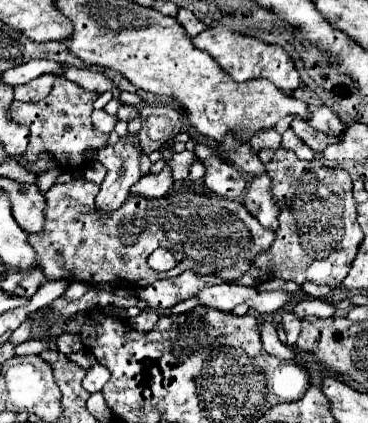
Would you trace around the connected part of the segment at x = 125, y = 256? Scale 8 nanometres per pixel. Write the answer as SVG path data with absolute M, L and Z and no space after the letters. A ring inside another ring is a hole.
M79 179L53 185L45 193L47 227L29 235L29 239L31 245L35 245L37 261L49 281L67 279L87 285L109 283L113 287L139 291L157 279L195 271L197 275L215 275L227 283L235 283L251 269L251 261L265 253L275 239L275 233L263 229L239 201L177 191L155 201L127 197L123 207L111 217L99 217L95 211L97 193L99 185ZM157 247L173 251L177 259L177 265L167 273L155 273L147 265L147 257Z

